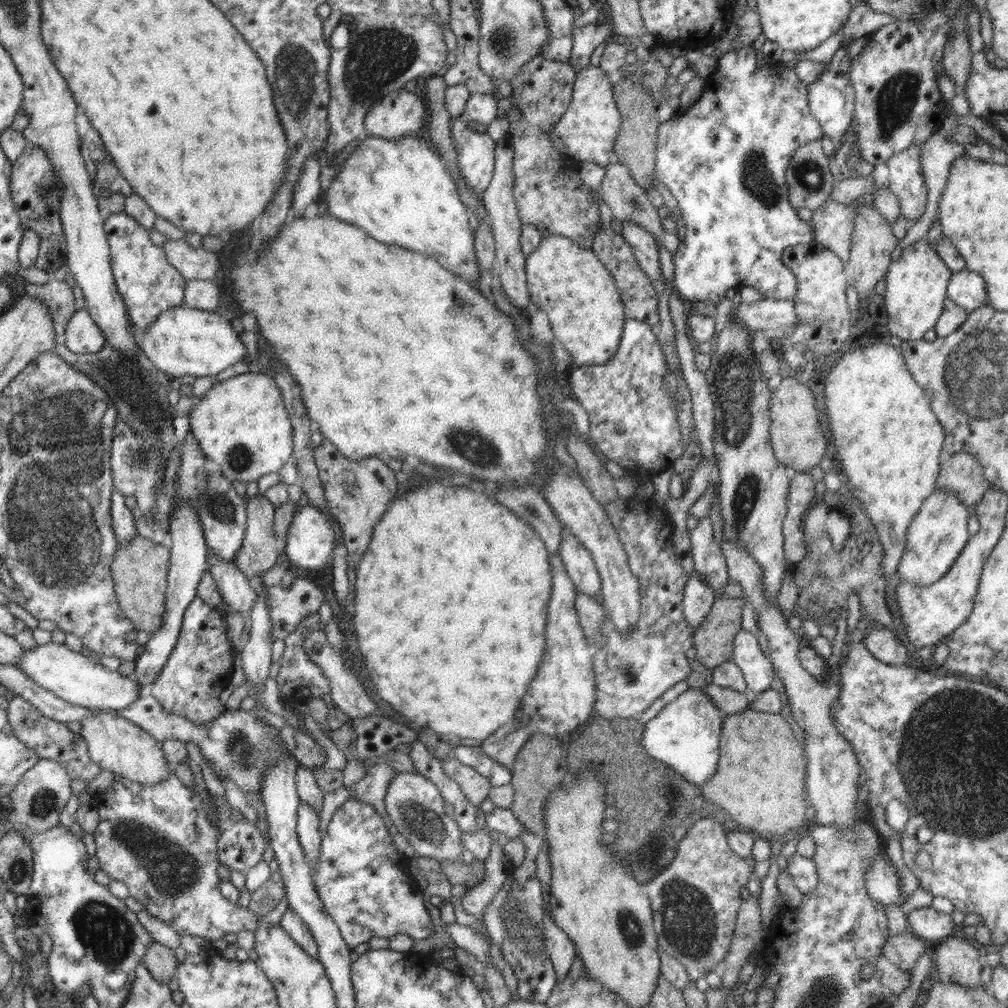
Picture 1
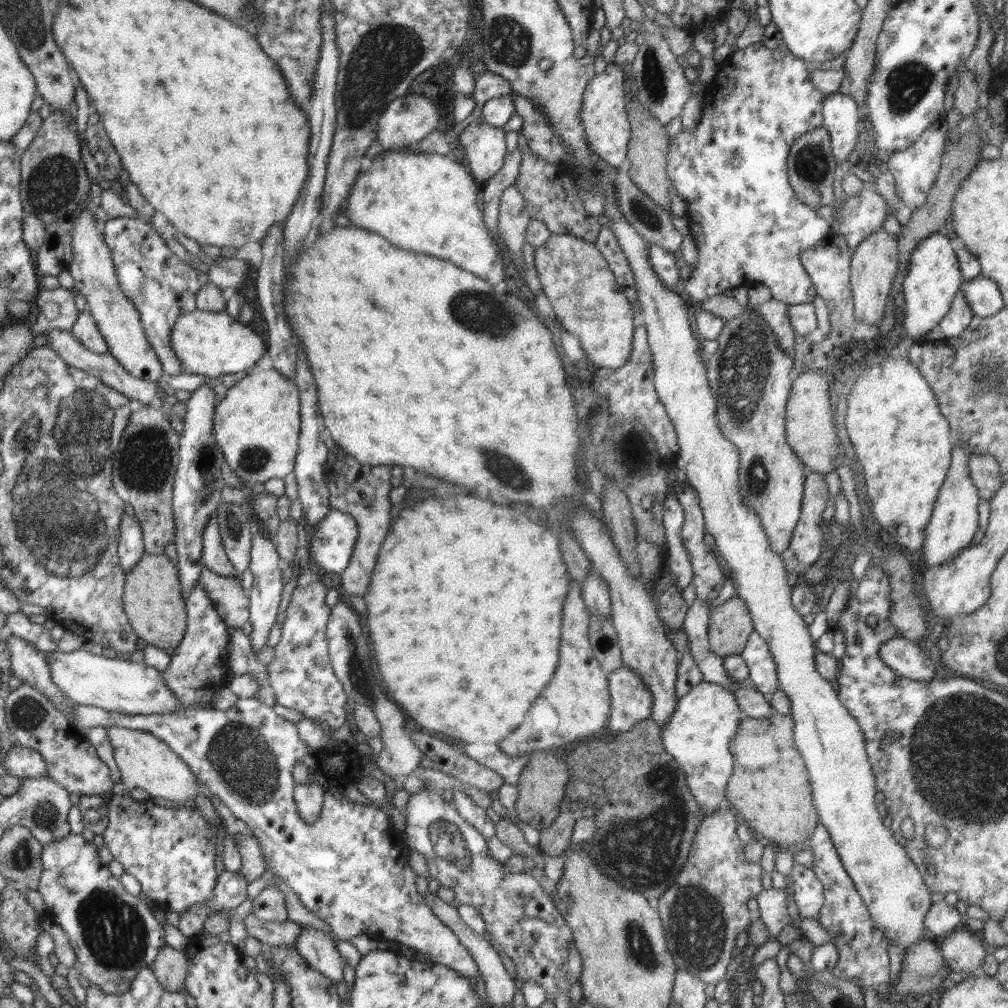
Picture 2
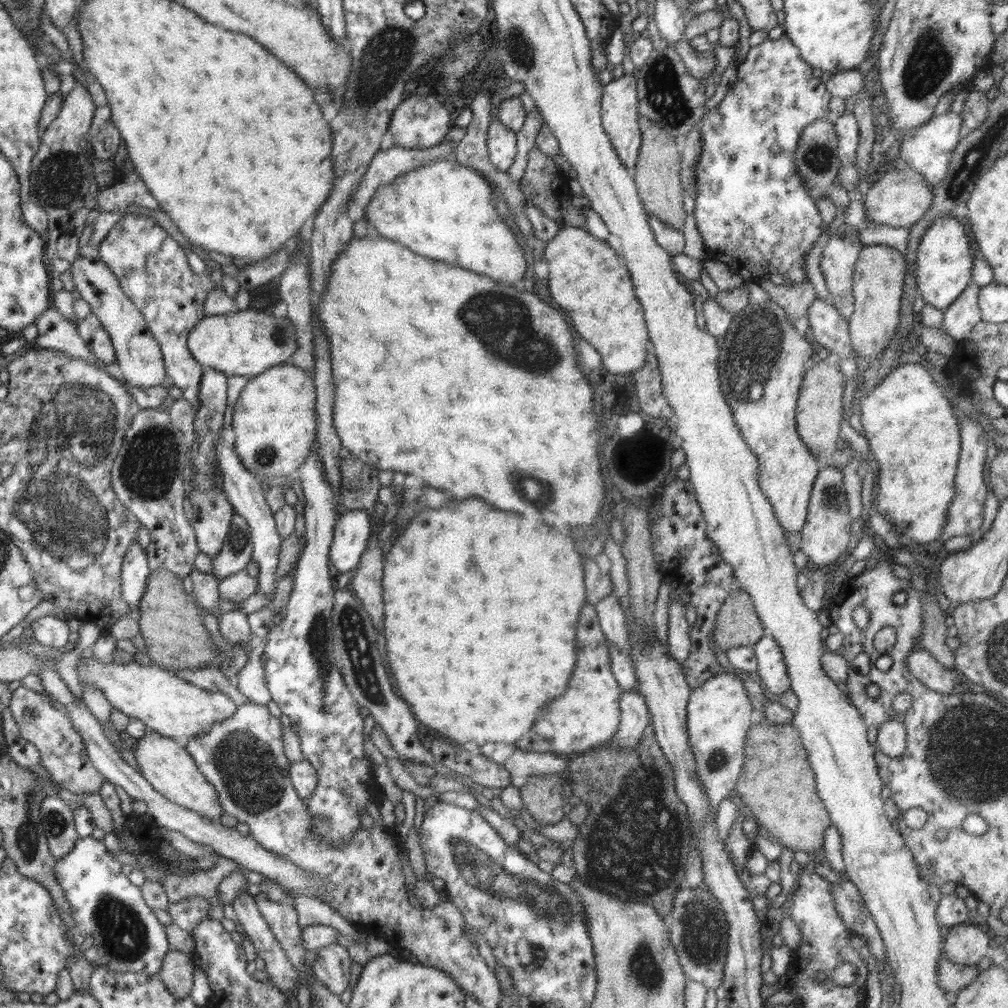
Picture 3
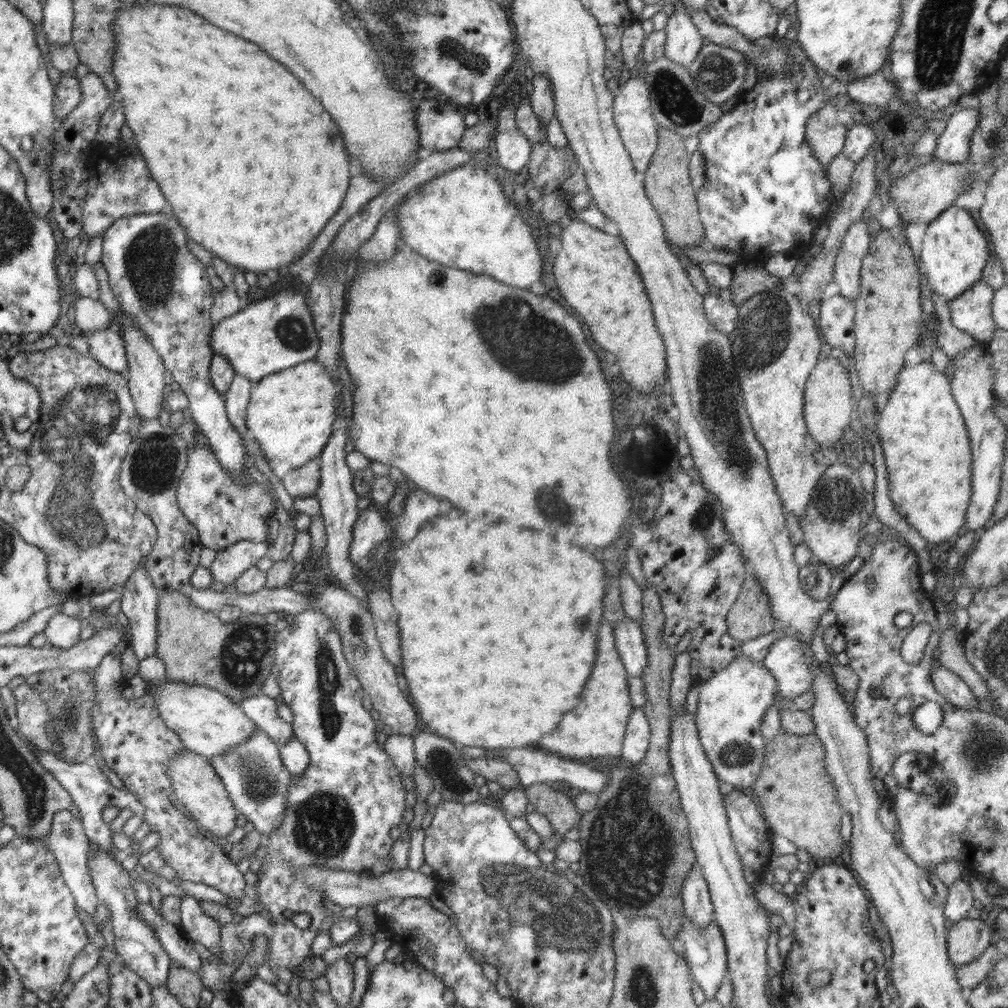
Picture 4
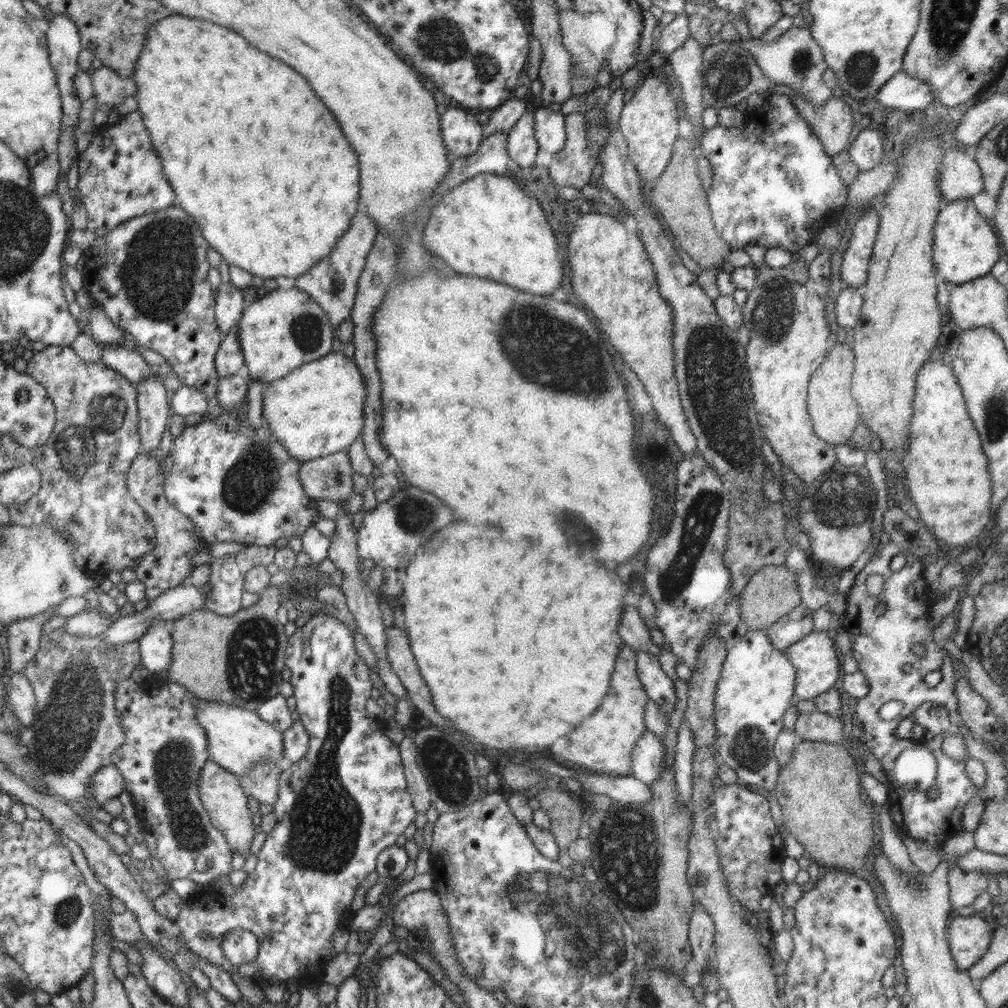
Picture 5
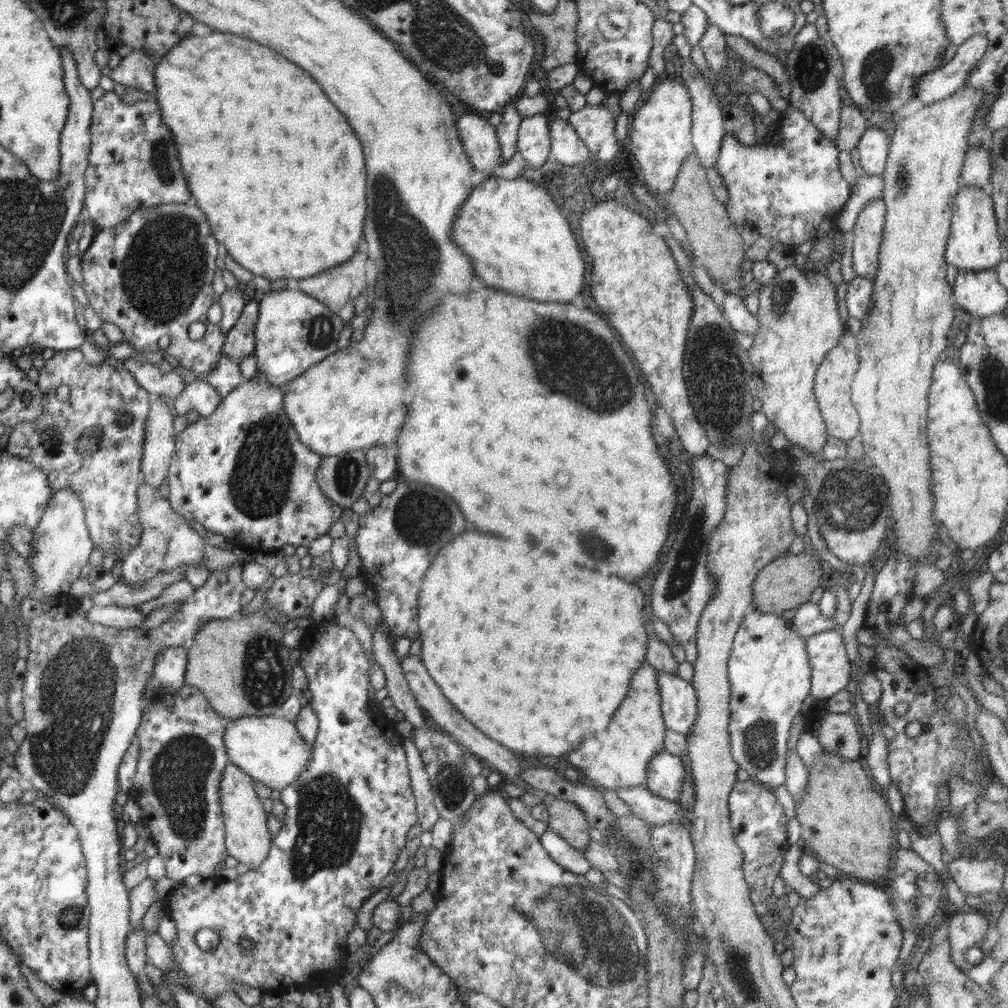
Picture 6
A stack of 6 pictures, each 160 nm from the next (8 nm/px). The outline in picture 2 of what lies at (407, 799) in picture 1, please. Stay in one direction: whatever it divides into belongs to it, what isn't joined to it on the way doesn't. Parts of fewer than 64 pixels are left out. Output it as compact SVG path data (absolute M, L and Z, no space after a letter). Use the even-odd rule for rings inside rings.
M424 790L411 794L406 804L405 831L408 838L404 843L408 850L424 856L428 874L442 886L454 890L455 898L458 898L460 904L467 904L478 910L486 924L486 933L492 936L492 943L523 982L530 979L538 983L546 991L547 1000L554 1002L560 992L568 993L570 987L581 979L584 970L582 957L576 950L572 929L566 925L564 917L551 899L551 894L544 893L539 881L532 874L506 874L502 863L489 856L486 846L488 840L460 817L454 804L445 802L441 794L435 791Z

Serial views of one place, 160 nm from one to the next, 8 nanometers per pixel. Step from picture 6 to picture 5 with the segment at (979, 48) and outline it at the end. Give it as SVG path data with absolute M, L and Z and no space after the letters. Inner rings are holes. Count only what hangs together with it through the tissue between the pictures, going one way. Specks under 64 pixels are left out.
M897 72L871 100L877 100L881 108L896 112L924 110L935 105L931 86L924 80L912 78L905 72Z

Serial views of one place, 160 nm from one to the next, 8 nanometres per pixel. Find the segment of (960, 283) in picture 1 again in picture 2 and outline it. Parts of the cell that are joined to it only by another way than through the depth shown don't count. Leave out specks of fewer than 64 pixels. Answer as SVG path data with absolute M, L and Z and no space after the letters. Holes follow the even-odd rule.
M985 276L963 279L959 290L963 292L964 298L976 316L994 316L996 312L1006 308L998 285Z

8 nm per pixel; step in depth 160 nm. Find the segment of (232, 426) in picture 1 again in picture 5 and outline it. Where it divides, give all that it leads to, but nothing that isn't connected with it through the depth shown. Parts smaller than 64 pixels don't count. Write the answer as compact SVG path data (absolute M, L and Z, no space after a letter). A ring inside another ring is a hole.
M330 352L292 370L288 376L268 383L262 395L262 418L265 426L269 426L272 437L276 437L280 445L284 445L292 458L303 463L335 452L347 451L362 436L366 395L364 375L360 373L353 358L346 357L343 352Z

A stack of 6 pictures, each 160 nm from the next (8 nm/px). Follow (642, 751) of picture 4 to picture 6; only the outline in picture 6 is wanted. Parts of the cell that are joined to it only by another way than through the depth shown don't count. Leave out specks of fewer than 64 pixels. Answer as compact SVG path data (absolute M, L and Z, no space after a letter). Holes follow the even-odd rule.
M660 751L648 761L646 788L668 802L680 802L685 772L680 757Z

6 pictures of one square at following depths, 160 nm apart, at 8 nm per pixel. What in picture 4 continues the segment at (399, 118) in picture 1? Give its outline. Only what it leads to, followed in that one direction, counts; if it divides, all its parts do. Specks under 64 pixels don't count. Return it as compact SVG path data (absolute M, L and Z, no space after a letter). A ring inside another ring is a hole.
M436 99L422 100L416 107L415 121L422 151L429 153L459 148L467 126L464 116L453 103L440 103ZM456 167L423 182L404 197L397 210L401 240L420 256L444 266L486 275L513 287L528 289L530 284L540 281L544 272L542 256L532 229L524 223L515 202L502 193L502 185L494 172L488 172L483 167Z

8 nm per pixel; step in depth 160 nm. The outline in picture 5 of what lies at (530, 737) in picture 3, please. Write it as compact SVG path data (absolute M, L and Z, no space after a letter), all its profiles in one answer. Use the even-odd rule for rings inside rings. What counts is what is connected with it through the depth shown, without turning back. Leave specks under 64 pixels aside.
M624 645L617 654L610 690L604 697L604 704L582 722L578 722L578 730L572 736L564 736L552 742L550 752L558 754L562 759L579 764L586 771L594 771L602 775L626 776L631 774L631 752L647 729L644 720L644 707L650 699L644 685L638 680L636 672L636 650Z

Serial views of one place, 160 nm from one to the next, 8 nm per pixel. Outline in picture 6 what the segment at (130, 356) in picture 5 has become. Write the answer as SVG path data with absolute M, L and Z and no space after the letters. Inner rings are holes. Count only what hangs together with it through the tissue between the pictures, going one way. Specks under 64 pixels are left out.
M128 358L122 364L148 393L177 397L188 386L174 370L163 374L158 364L137 361L134 358Z

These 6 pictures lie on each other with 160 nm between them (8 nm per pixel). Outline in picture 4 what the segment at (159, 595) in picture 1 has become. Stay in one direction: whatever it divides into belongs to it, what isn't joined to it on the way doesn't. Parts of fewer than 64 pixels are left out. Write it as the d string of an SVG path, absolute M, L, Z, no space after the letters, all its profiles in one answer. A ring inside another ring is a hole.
M166 592L158 597L155 655L164 663L168 679L211 688L239 704L243 698L262 694L261 686L271 676L270 669L274 666L277 632L264 614L243 613L238 620L224 622L217 613L197 607L183 593Z

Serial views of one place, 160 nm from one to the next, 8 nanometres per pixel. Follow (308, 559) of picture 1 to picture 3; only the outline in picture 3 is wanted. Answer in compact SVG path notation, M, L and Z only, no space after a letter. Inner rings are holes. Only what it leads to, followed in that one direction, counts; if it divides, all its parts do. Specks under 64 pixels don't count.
M347 509L337 518L329 559L340 574L357 566L371 530L370 517L364 510Z

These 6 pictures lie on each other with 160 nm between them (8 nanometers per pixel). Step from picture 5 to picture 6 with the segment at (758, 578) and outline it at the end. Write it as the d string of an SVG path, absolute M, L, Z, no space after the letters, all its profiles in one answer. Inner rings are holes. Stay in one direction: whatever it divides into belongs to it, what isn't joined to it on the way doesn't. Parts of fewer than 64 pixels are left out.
M809 548L800 554L787 553L780 556L758 571L753 582L754 596L751 607L761 612L789 615L801 604L811 600L810 596L819 585L821 576L820 557Z

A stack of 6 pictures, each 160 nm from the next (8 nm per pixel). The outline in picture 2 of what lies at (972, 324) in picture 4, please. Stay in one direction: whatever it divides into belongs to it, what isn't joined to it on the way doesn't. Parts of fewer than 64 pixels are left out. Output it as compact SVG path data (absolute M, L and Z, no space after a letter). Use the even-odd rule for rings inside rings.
M959 290L953 298L950 310L937 325L939 335L946 339L956 338L968 328L974 316L974 312L972 312L968 301L964 298L963 292Z

